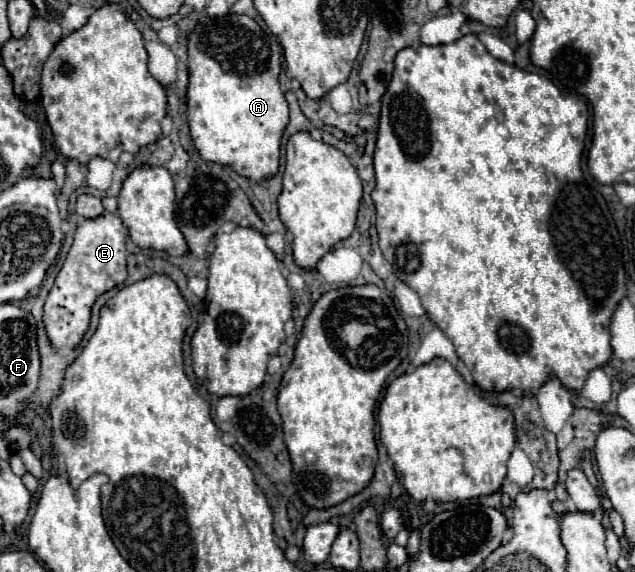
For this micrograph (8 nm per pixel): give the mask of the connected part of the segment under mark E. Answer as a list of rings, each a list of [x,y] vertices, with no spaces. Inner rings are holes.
[[[103,212],[91,220],[81,220],[77,226],[73,246],[45,302],[45,328],[55,348],[75,348],[89,326],[91,304],[95,298],[127,278],[125,240],[127,228],[121,218],[111,212]]]

